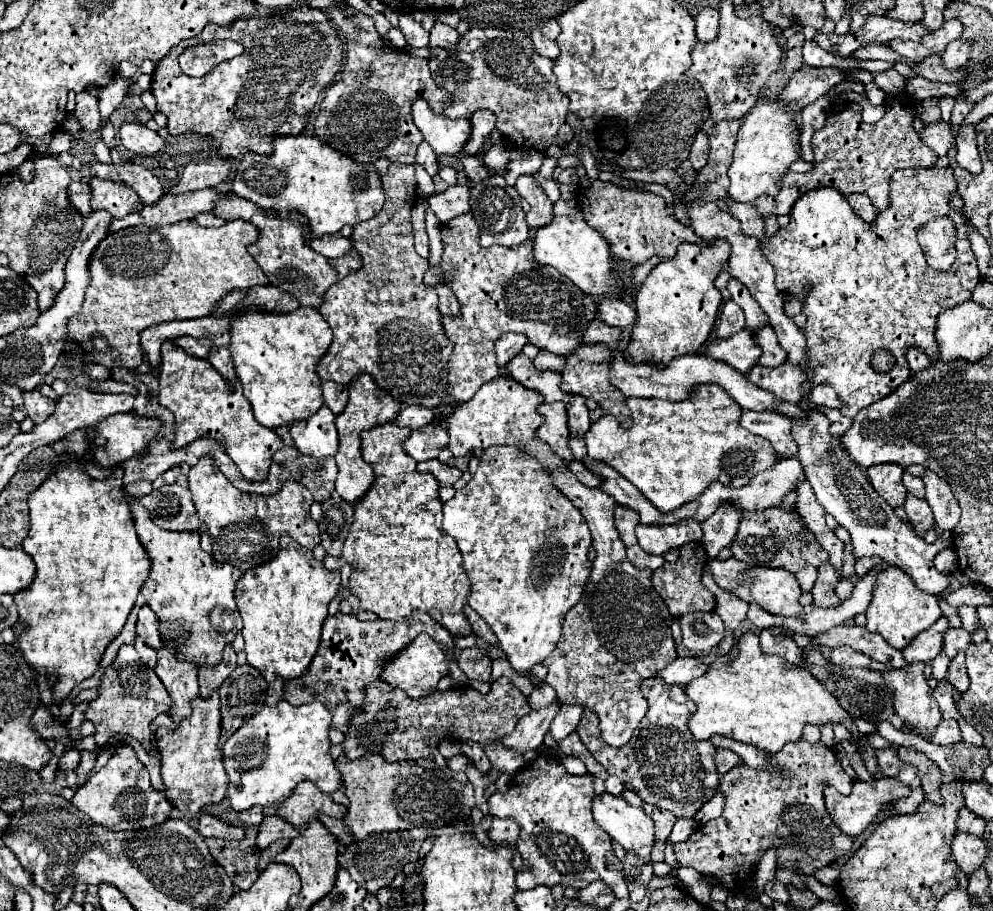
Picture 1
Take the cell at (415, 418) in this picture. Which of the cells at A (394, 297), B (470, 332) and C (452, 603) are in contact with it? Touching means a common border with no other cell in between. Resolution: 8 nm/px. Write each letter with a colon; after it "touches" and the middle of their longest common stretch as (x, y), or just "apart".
A: touches (423, 406)
B: apart
C: touches (402, 426)

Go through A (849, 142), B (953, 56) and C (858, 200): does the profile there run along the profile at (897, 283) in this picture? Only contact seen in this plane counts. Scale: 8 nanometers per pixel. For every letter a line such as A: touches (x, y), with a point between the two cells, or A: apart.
A: touches (890, 179)
B: apart
C: touches (859, 216)

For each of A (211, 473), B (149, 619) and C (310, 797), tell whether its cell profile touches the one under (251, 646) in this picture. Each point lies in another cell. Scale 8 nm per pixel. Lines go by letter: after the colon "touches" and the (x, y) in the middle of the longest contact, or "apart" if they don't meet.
A: touches (279, 548)
B: apart
C: apart

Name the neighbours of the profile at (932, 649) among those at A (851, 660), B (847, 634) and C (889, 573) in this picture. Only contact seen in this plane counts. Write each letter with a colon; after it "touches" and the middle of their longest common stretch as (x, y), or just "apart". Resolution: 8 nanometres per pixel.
A: apart
B: touches (903, 657)
C: touches (921, 632)

